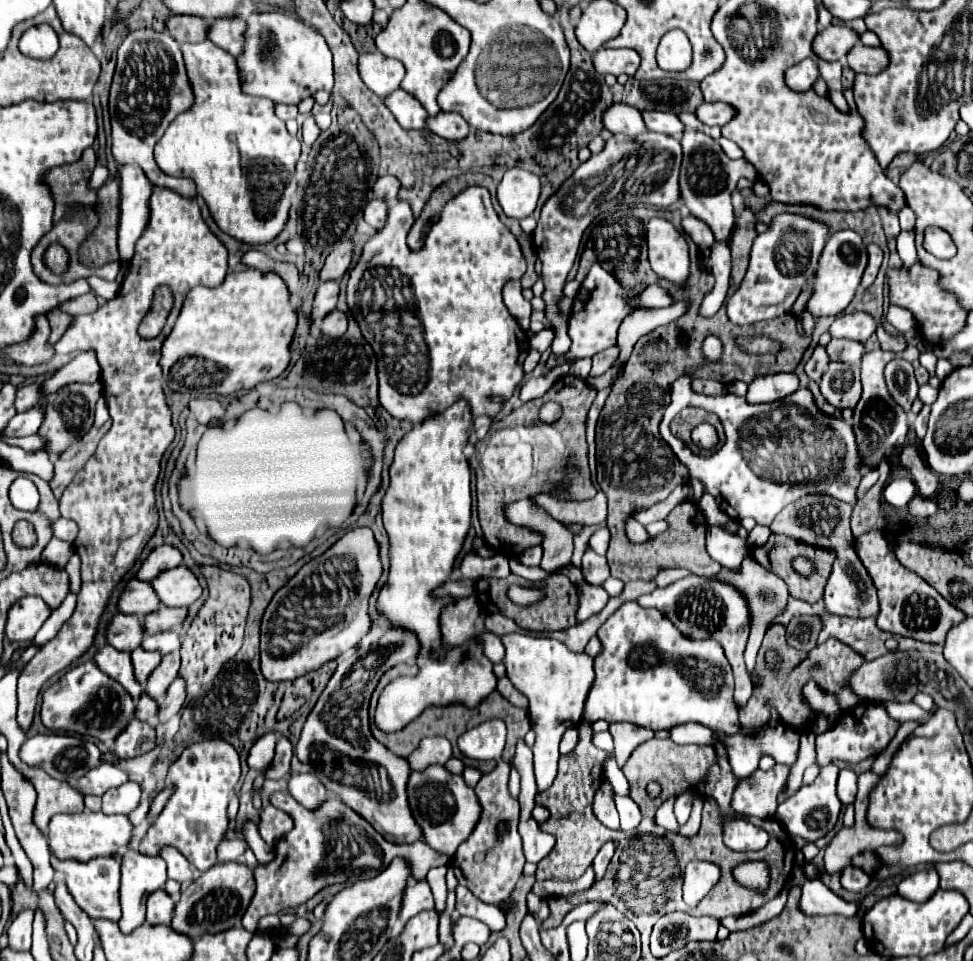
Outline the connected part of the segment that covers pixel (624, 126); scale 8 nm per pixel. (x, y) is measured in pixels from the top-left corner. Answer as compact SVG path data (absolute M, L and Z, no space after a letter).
M626 103L610 105L610 109L606 109L606 113L602 113L602 123L610 133L640 135L646 131L640 111Z

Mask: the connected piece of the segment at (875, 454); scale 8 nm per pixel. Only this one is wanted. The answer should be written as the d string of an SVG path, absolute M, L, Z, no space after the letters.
M906 347L906 351L902 351L902 353L888 353L888 351L876 349L876 351L866 353L862 359L862 397L860 397L858 405L854 407L852 429L854 429L854 437L858 441L860 455L864 459L864 467L868 467L868 469L880 467L880 463L888 459L888 447L894 447L898 443L898 439L906 437L906 433L908 433L908 415L890 397L890 393L886 389L886 383L882 377L884 365L894 357L904 357L908 361L914 361L914 359L918 359L918 355L920 353L916 347Z

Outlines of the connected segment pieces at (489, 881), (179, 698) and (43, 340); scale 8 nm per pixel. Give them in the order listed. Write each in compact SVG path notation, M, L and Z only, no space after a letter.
M498 761L496 767L482 775L476 785L476 795L482 805L482 817L474 833L458 847L452 859L452 867L460 885L468 887L484 903L502 903L514 889L522 875L524 853L522 839L518 833L518 801L508 793L508 773L510 763Z
M178 677L166 691L166 697L158 703L158 721L168 721L172 715L176 715L184 703L184 681Z
M42 315L34 323L34 333L30 333L30 337L18 345L10 345L10 349L6 349L2 357L12 357L12 361L18 361L24 365L44 363L54 355L52 345L48 345L48 335L50 335L48 319Z

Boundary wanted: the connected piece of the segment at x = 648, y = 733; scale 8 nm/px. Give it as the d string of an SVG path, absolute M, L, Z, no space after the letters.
M610 723L610 733L614 737L614 757L618 765L624 765L630 753L640 743L654 737L652 729L638 727L638 725L626 725L626 723Z

